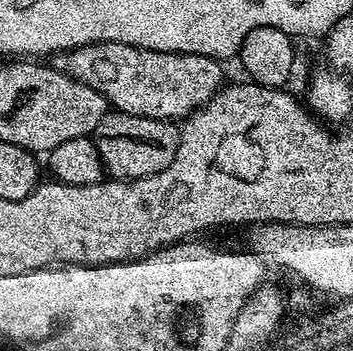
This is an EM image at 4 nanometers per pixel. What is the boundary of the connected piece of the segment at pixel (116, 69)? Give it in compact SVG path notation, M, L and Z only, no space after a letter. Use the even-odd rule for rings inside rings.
M90 42L86 46L59 50L53 55L52 65L55 70L67 74L72 80L80 80L80 84L88 84L88 88L100 92L100 96L104 96L117 113L141 118L185 120L211 96L218 93L224 82L223 63L217 58L210 58L208 55L181 54L176 51L154 51L116 42Z

